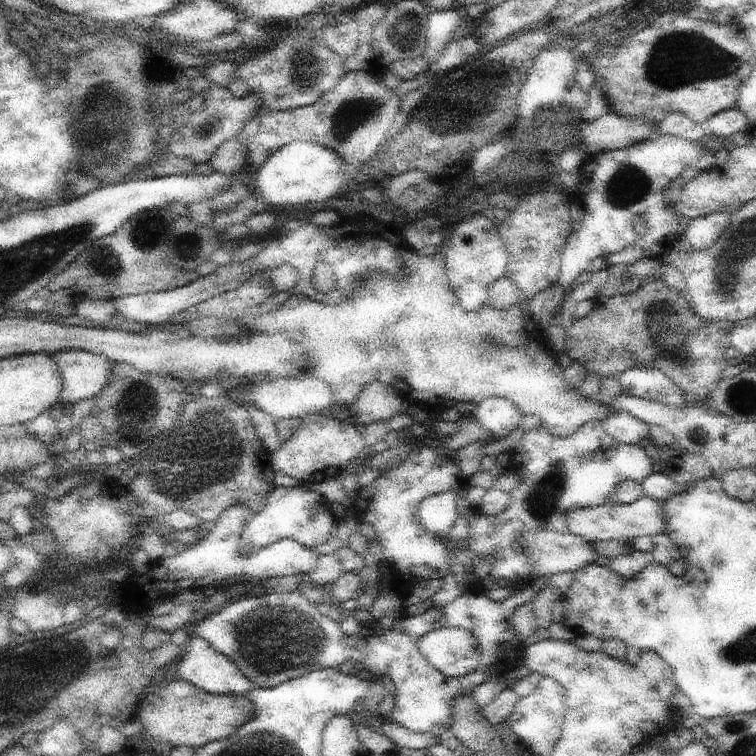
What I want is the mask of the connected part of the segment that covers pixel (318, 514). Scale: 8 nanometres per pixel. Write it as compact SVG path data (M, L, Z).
M281 481L269 494L265 507L247 522L242 531L239 546L241 552L253 553L282 539L294 539L306 548L316 548L318 544L324 544L330 538L336 537L338 525L341 523L329 508L329 502L324 496L313 491L310 486Z

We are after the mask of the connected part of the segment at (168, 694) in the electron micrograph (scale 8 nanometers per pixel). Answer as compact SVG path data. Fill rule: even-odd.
M184 679L174 680L162 687L158 692L150 693L139 703L136 718L142 723L145 738L148 741L170 745L173 749L187 746L197 750L212 741L222 740L236 734L238 729L255 717L254 703L246 695L237 694L212 694L200 687L194 686Z

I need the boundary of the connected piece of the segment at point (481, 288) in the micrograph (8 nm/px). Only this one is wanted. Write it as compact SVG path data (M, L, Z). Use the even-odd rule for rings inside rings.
M475 213L466 217L454 228L450 248L444 252L449 286L466 311L477 311L486 305L488 287L506 274L509 258L497 227L496 221L488 220L484 214Z

